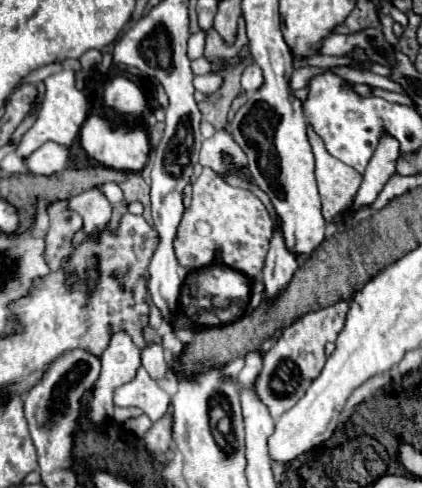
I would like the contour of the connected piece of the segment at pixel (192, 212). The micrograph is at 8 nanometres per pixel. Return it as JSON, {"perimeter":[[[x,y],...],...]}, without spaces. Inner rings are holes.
{"perimeter":[[[209,168],[195,180],[193,202],[185,210],[175,238],[175,252],[181,266],[201,268],[221,256],[221,262],[249,278],[257,278],[263,268],[269,240],[273,234],[273,220],[265,204],[249,190],[233,188]]]}

